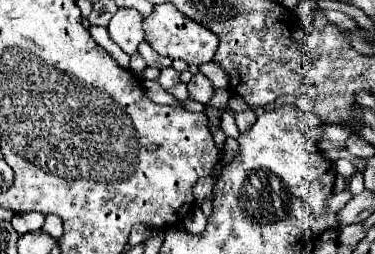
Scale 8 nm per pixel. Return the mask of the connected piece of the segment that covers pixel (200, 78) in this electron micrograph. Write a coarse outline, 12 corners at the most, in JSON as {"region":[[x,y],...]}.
{"region":[[201,72],[191,78],[189,98],[207,104],[215,94],[211,80]]}

